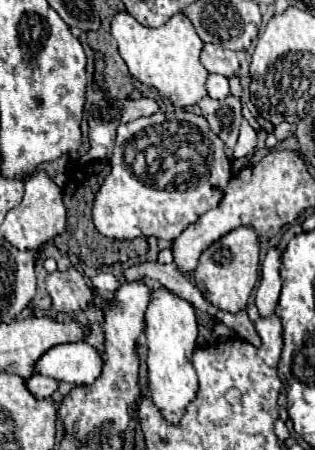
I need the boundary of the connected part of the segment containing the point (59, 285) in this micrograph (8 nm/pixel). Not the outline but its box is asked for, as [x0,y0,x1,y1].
[44,268,94,312]

